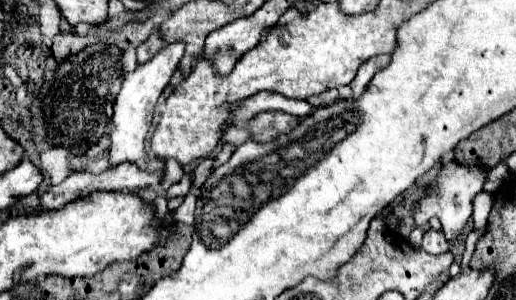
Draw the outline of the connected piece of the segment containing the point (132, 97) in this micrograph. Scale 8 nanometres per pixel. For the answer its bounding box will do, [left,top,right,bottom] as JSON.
[108,44,184,172]

